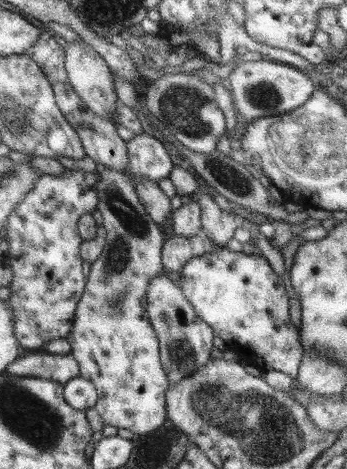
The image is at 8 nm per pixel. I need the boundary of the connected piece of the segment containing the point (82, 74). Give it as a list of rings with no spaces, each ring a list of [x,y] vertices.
[[[81,41],[68,42],[65,49],[64,65],[68,74],[69,83],[85,106],[94,110],[97,114],[112,121],[112,114],[119,109],[119,100],[114,86],[114,78],[111,69],[105,59],[93,48]]]

